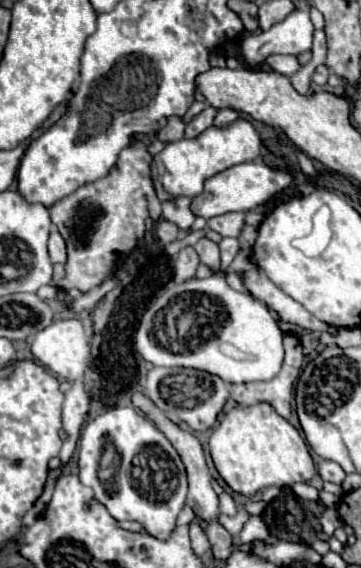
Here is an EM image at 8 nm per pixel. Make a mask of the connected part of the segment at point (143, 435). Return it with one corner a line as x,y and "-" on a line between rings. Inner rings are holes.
108,408
90,420
78,442
78,478
94,490
94,500
106,506
118,522
136,520
146,534
168,538
186,504
186,470
170,440
134,408

